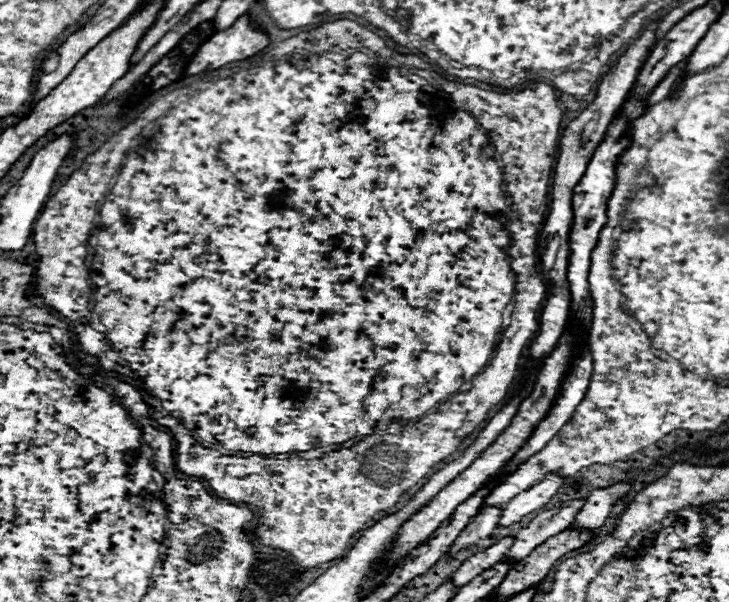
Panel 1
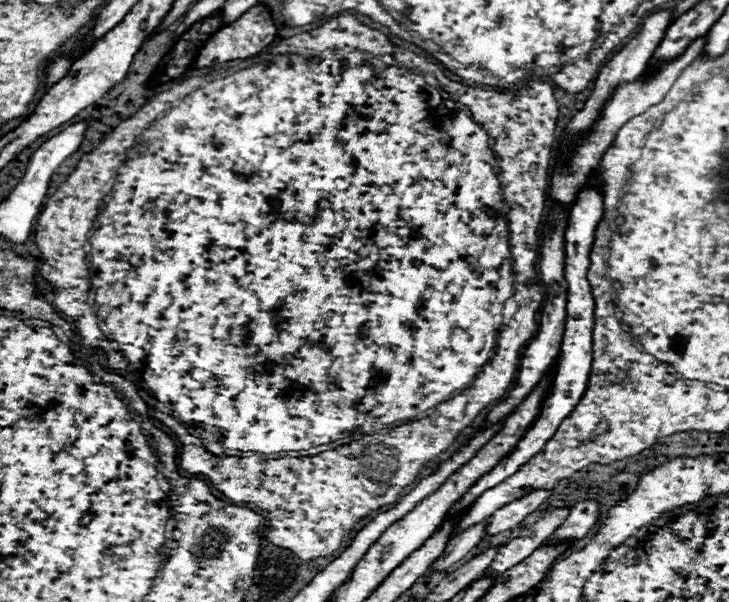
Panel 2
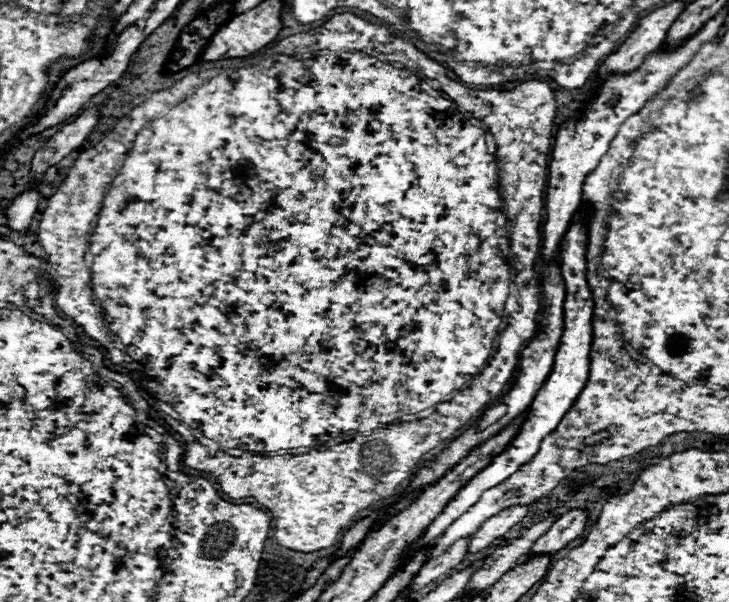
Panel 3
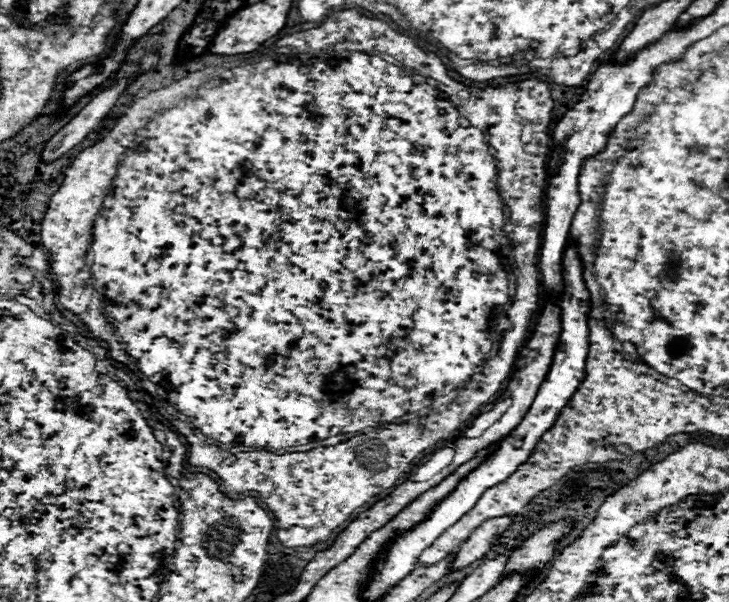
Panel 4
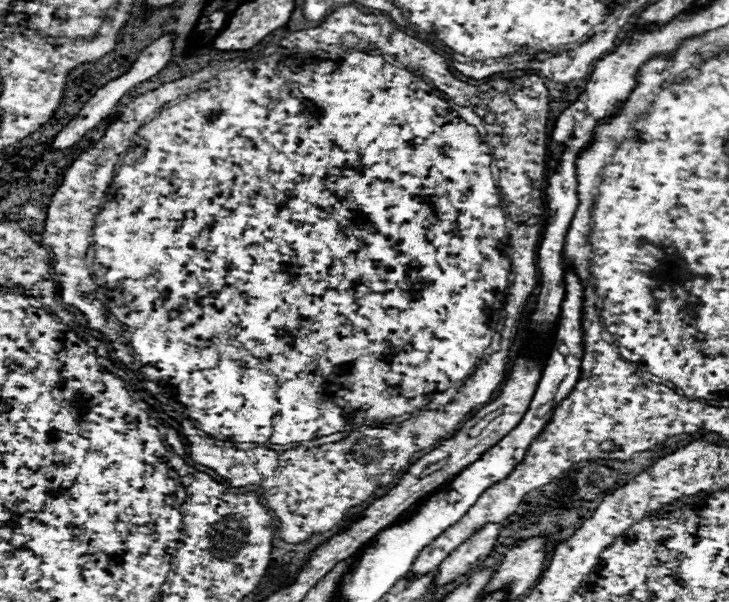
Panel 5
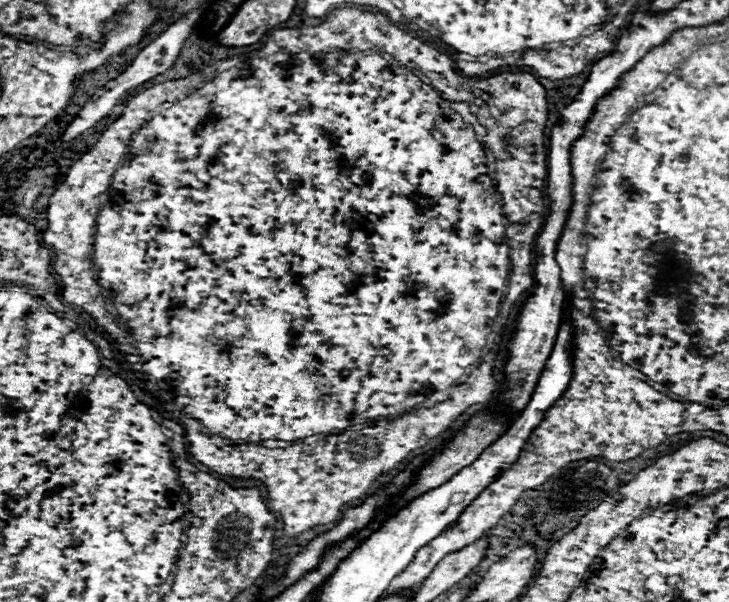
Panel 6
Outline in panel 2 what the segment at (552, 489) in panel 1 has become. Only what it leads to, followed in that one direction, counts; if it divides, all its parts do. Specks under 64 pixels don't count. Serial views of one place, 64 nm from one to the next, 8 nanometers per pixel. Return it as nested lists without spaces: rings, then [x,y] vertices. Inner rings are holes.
[[[532,492],[528,496],[524,496],[522,500],[516,500],[512,504],[506,504],[504,508],[500,508],[498,512],[494,512],[494,516],[490,516],[490,524],[486,524],[486,538],[496,536],[504,530],[510,530],[514,526],[518,526],[530,512],[534,512],[546,498],[550,496],[550,492]]]

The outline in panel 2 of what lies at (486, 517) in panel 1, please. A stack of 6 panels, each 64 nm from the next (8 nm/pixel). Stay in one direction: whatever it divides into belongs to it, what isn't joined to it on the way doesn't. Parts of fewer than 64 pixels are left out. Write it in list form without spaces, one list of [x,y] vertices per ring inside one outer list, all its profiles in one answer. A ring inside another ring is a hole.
[[[486,522],[476,524],[474,528],[462,532],[460,536],[456,536],[454,540],[450,540],[450,544],[446,546],[446,552],[442,552],[442,556],[430,566],[434,572],[444,572],[446,568],[454,566],[456,562],[460,562],[484,536],[484,526]]]

